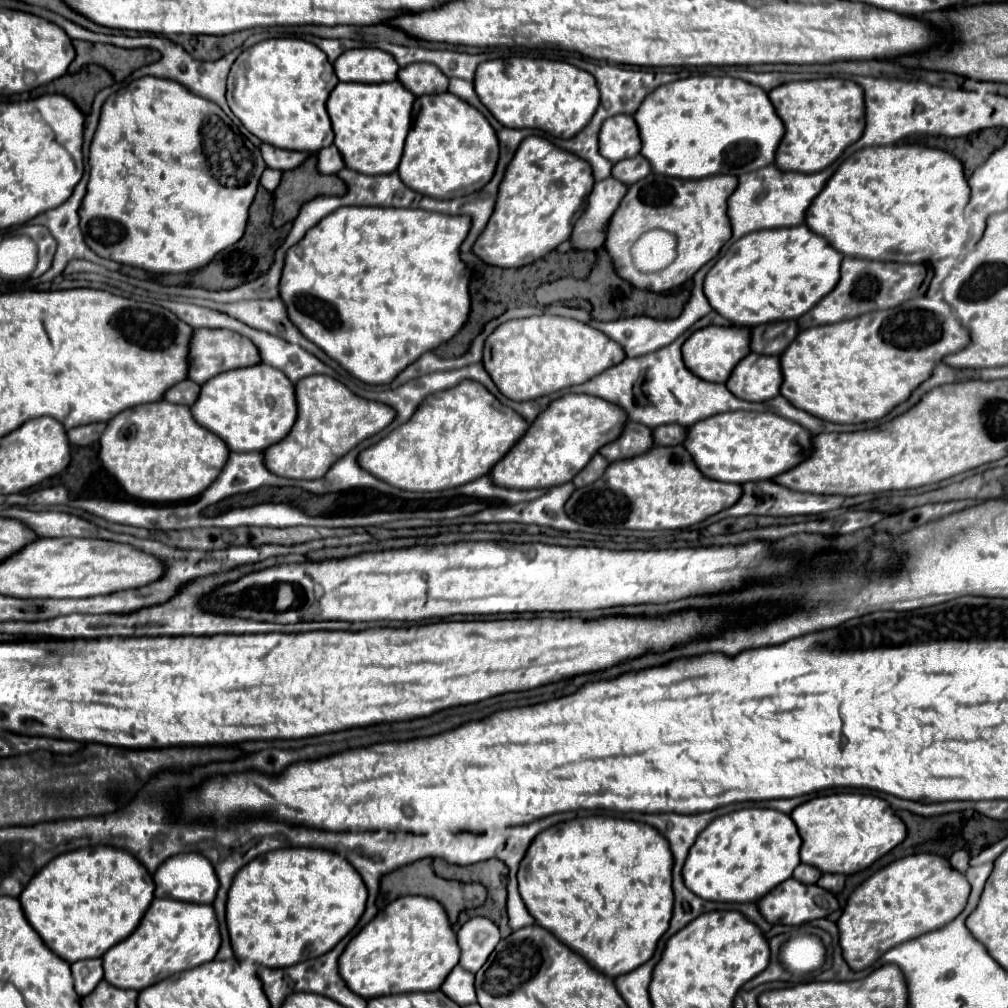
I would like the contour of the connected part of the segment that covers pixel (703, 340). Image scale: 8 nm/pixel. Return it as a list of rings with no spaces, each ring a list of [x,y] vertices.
[[[707,326],[693,332],[683,344],[685,366],[707,382],[727,382],[735,364],[749,354],[749,328],[737,326]]]

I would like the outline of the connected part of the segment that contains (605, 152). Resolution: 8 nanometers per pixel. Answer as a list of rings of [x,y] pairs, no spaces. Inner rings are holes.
[[[619,114],[605,120],[599,132],[599,152],[609,162],[619,162],[637,156],[641,150],[639,130],[633,116]]]

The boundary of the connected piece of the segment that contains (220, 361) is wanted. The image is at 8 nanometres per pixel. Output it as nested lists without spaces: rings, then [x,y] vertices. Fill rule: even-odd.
[[[197,328],[193,330],[191,342],[189,342],[189,370],[187,370],[187,378],[191,378],[197,384],[207,382],[209,378],[233,370],[233,368],[245,368],[245,366],[253,366],[257,362],[261,362],[257,348],[243,336],[239,336],[237,332],[231,330],[209,330],[209,328]]]

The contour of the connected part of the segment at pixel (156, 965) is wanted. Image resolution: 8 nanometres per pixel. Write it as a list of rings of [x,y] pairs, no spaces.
[[[155,898],[135,932],[103,954],[105,980],[117,988],[139,992],[177,972],[211,962],[219,944],[219,924],[211,904],[185,904],[169,898]]]

